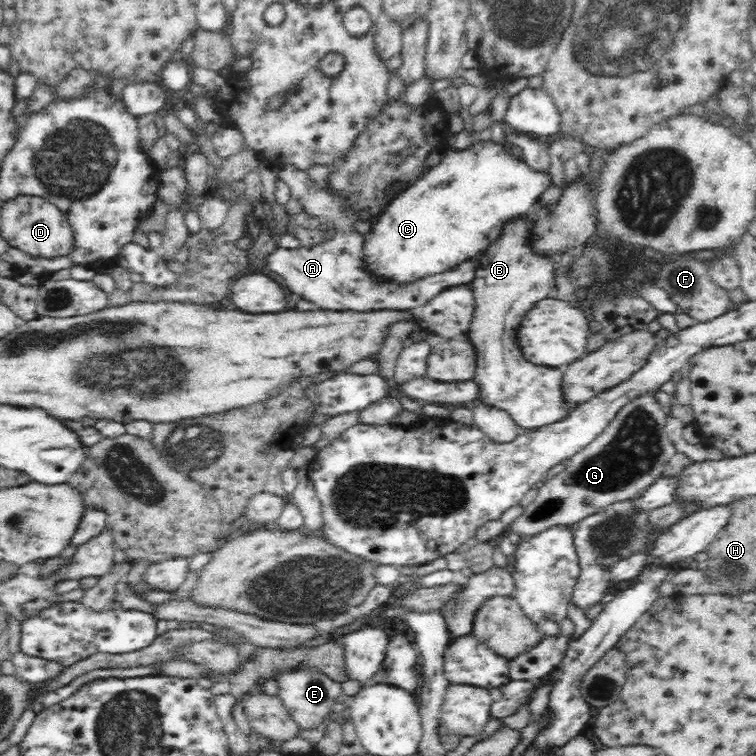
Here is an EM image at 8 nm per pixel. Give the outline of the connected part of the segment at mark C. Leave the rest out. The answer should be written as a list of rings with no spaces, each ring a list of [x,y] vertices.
[[[476,138],[468,150],[450,149],[440,163],[427,168],[410,186],[396,193],[372,222],[370,231],[363,235],[363,270],[378,282],[398,286],[450,272],[456,266],[478,258],[496,240],[504,222],[526,215],[550,184],[551,173],[534,172],[524,160],[510,153],[504,142]]]

